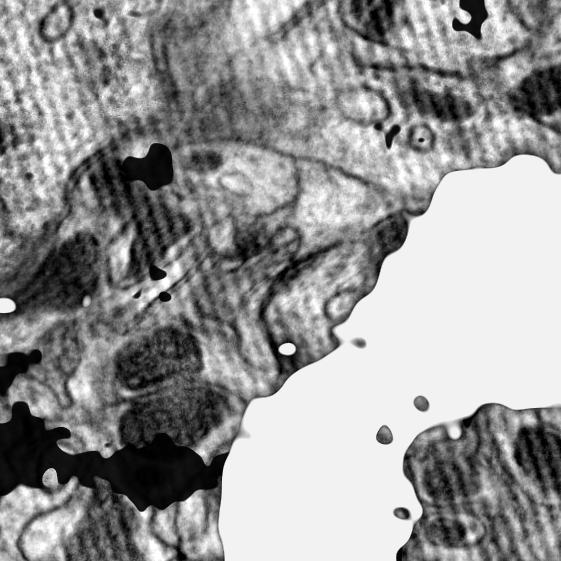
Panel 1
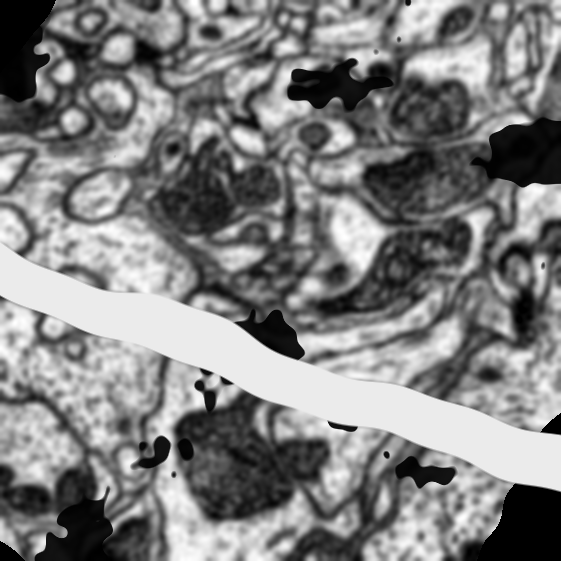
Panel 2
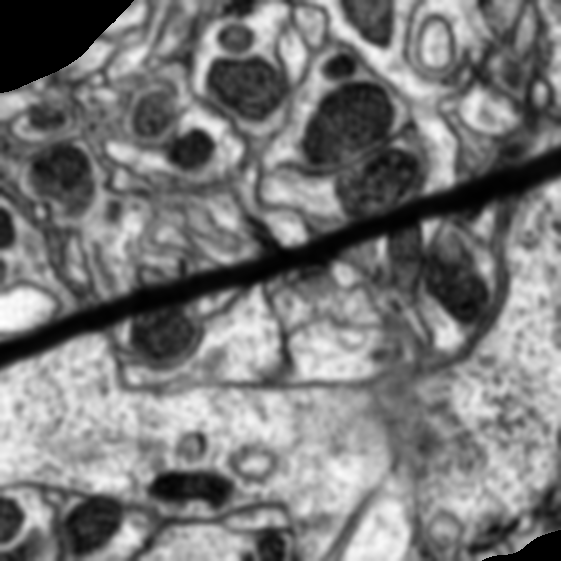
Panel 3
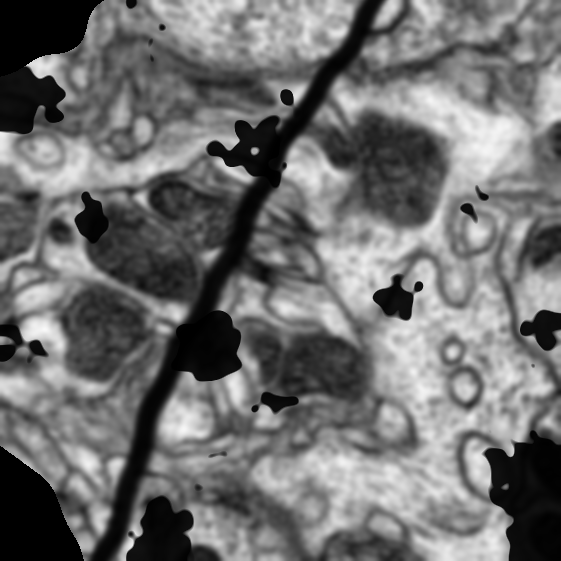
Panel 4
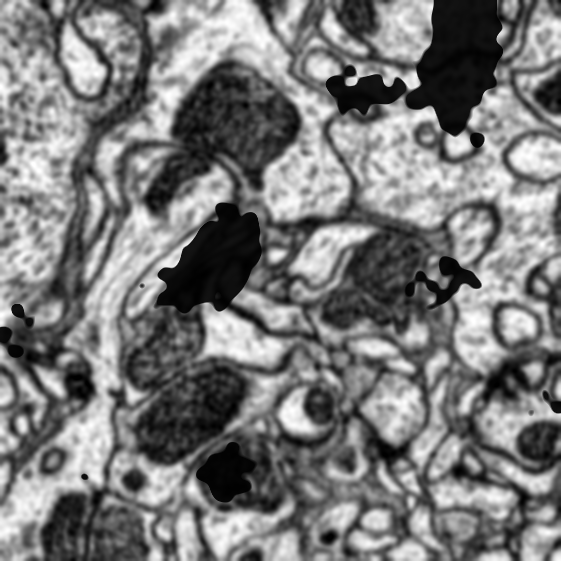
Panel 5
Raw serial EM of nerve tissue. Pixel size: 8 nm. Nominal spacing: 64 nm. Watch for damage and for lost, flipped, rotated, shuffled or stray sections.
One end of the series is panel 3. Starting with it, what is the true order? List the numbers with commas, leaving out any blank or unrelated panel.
3, 1, 4, 5, 2

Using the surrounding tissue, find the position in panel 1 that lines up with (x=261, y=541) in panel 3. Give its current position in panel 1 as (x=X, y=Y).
(x=386, y=33)

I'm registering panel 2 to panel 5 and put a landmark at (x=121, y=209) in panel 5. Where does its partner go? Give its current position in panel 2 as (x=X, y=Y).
(x=372, y=451)

